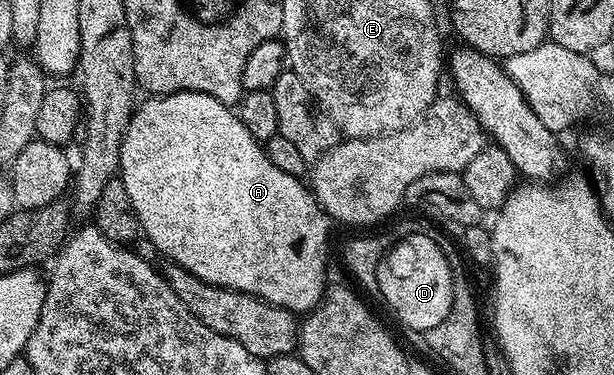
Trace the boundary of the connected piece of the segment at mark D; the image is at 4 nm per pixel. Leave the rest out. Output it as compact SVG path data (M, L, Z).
M408 234L399 239L382 256L378 264L380 301L393 309L393 314L409 330L424 332L443 324L451 312L453 276L447 256L429 234Z

